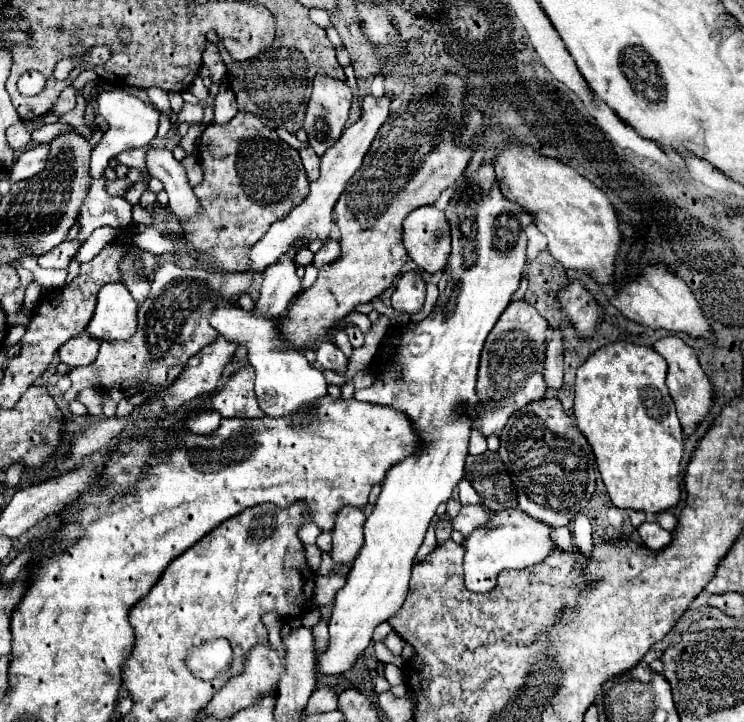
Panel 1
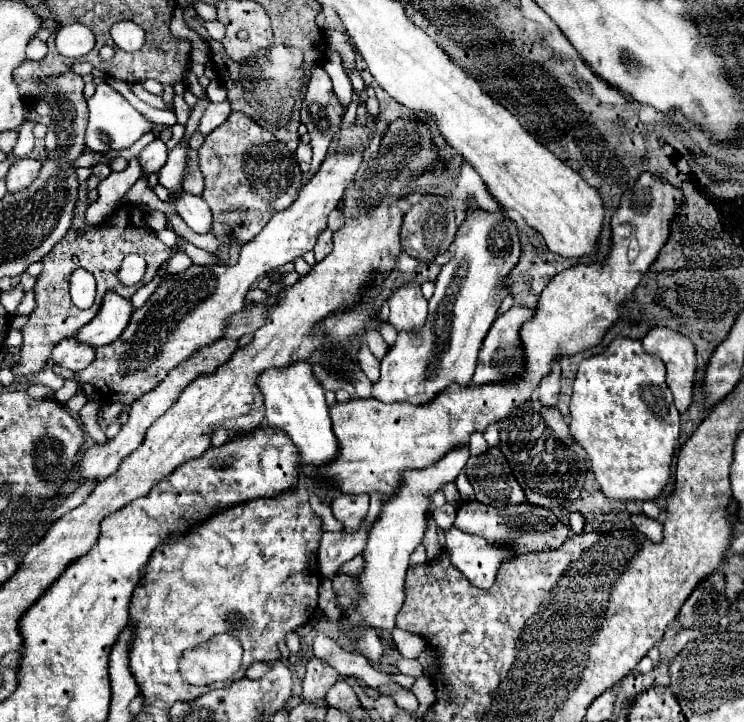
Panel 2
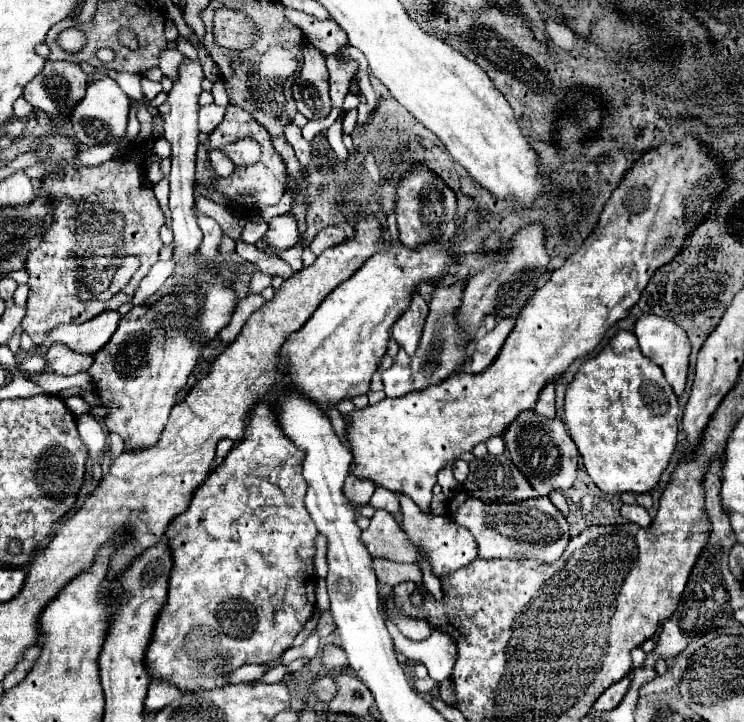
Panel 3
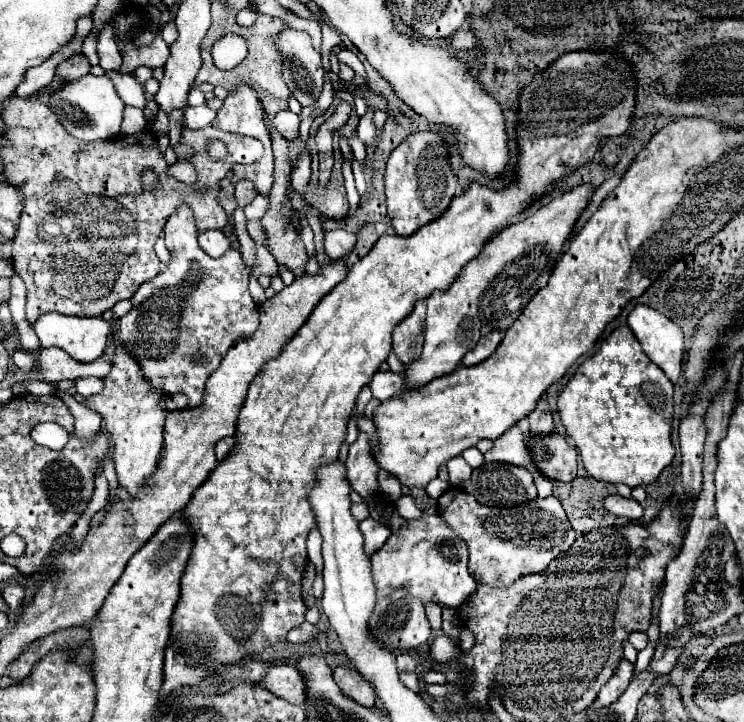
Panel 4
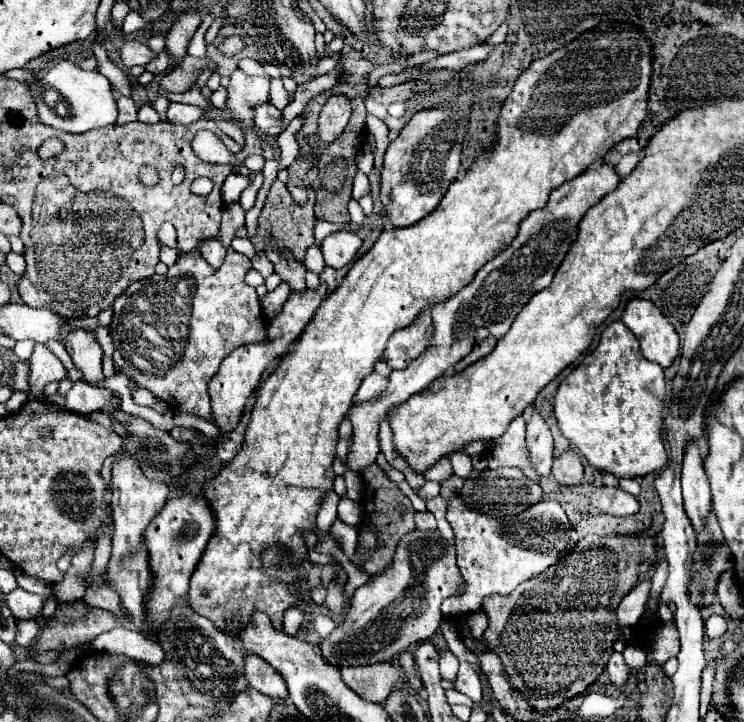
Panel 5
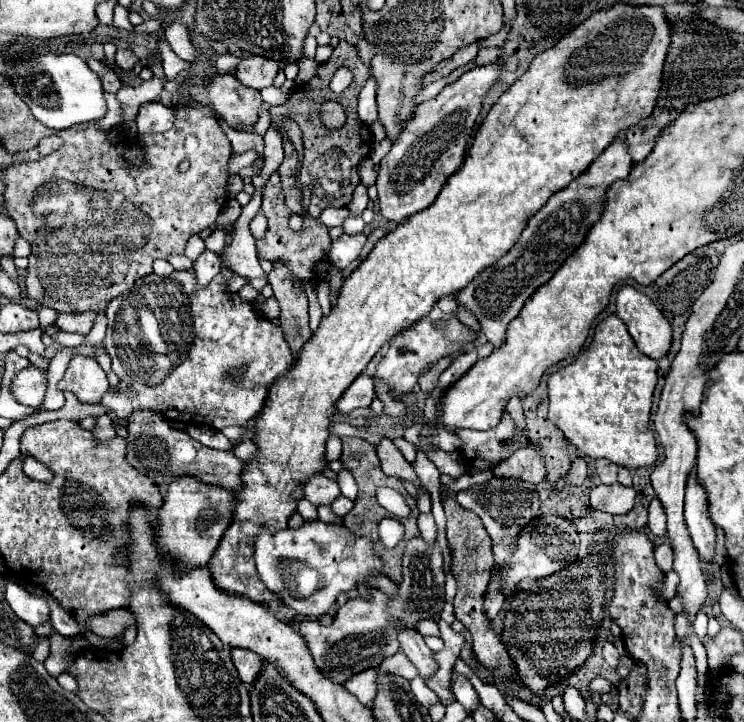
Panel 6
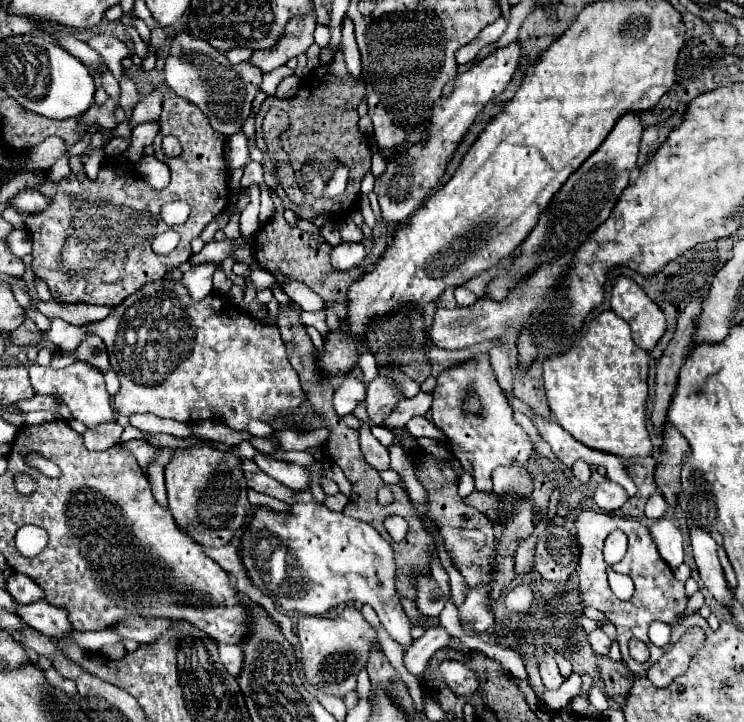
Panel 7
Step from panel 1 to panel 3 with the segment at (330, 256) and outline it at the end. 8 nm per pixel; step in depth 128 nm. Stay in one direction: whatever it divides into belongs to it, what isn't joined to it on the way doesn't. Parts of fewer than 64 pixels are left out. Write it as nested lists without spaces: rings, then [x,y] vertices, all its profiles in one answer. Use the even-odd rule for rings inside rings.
[[[326,226],[326,228],[322,228],[322,230],[318,232],[318,236],[312,240],[310,250],[312,250],[316,256],[320,256],[326,248],[336,246],[336,244],[340,244],[340,242],[344,242],[344,240],[346,240],[346,232],[344,232],[342,228],[338,228],[338,226]]]

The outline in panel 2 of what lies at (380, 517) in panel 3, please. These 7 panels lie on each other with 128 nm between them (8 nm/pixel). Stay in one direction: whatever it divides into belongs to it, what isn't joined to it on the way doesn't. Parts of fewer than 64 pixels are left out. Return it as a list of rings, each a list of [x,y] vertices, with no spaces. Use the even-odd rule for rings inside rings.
[[[360,528],[358,532],[344,536],[344,531],[324,532],[318,548],[318,566],[324,578],[332,578],[336,570],[362,552],[366,546],[368,530]]]

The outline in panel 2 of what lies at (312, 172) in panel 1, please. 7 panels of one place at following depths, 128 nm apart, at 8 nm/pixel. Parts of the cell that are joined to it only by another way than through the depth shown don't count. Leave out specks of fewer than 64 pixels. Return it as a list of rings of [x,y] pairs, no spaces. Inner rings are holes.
[[[300,142],[298,150],[296,150],[296,158],[298,158],[298,164],[300,164],[302,172],[306,174],[310,170],[310,160],[312,160],[312,148],[310,148],[310,144]]]

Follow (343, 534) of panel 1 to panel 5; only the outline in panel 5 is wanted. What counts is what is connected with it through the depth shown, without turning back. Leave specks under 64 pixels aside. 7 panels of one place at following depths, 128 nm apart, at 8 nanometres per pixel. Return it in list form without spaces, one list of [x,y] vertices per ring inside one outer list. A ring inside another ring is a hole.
[[[598,164],[598,168],[588,168],[574,180],[562,184],[550,194],[546,208],[532,212],[524,222],[518,226],[518,236],[512,244],[502,250],[494,260],[484,264],[474,280],[462,288],[458,294],[432,306],[432,344],[428,344],[428,352],[412,360],[406,370],[394,370],[390,374],[388,390],[368,402],[354,404],[350,410],[350,422],[354,426],[352,446],[346,458],[346,464],[354,472],[362,472],[372,464],[378,456],[378,424],[386,418],[388,410],[406,402],[412,394],[422,392],[430,382],[440,378],[446,370],[454,368],[468,352],[472,350],[474,336],[472,326],[484,326],[496,338],[502,338],[510,330],[510,322],[514,322],[516,314],[524,308],[524,304],[540,290],[550,286],[554,272],[558,270],[560,262],[564,260],[570,244],[576,240],[578,224],[598,200],[610,194],[620,182],[620,176],[614,172],[610,164]]]

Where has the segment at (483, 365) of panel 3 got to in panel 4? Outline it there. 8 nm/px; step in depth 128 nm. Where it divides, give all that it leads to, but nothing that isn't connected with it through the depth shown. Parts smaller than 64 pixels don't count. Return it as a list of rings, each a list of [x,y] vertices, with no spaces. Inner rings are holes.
[[[494,330],[494,332],[490,332],[490,334],[482,336],[480,342],[464,356],[462,364],[464,364],[464,366],[476,366],[476,364],[480,364],[482,360],[486,360],[486,358],[498,348],[500,342],[502,342],[502,332],[500,332],[500,330]]]

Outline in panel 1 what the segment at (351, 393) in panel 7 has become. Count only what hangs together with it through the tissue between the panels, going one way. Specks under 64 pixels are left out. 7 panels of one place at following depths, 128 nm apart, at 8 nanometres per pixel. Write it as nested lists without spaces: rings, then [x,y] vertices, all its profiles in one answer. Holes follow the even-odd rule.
[[[486,152],[482,156],[480,166],[470,166],[470,170],[456,182],[454,194],[444,214],[452,230],[450,262],[438,282],[440,298],[434,306],[434,312],[420,324],[408,326],[402,332],[402,344],[400,344],[400,352],[394,364],[402,372],[402,378],[392,380],[390,376],[384,376],[384,378],[376,376],[370,388],[354,392],[356,400],[384,404],[384,406],[392,406],[404,412],[410,418],[418,434],[420,448],[416,454],[408,456],[406,460],[400,460],[386,472],[386,478],[382,482],[382,492],[372,508],[372,514],[366,518],[366,524],[364,524],[364,546],[358,558],[352,562],[346,586],[336,594],[336,602],[334,602],[332,616],[328,622],[328,628],[330,628],[328,646],[324,654],[316,658],[318,678],[342,676],[348,670],[352,670],[360,654],[370,644],[374,628],[380,622],[386,622],[404,604],[406,594],[408,594],[408,580],[410,580],[414,556],[424,540],[426,528],[432,516],[436,514],[436,508],[450,498],[452,488],[464,476],[464,460],[468,456],[468,440],[470,440],[470,428],[472,428],[472,418],[464,410],[464,406],[478,408],[480,404],[474,388],[476,388],[478,360],[480,360],[484,340],[494,328],[500,314],[510,304],[512,294],[518,290],[522,270],[526,264],[526,232],[524,230],[526,226],[534,222],[534,218],[528,210],[520,208],[514,202],[508,202],[502,196],[498,180],[496,180],[496,172],[494,172],[492,152]]]

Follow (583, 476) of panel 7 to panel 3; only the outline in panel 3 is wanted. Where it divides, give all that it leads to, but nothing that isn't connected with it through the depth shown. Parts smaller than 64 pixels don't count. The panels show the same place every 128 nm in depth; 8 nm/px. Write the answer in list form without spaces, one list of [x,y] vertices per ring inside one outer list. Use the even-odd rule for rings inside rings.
[[[534,410],[522,412],[504,432],[506,450],[512,462],[528,478],[538,496],[550,496],[554,490],[568,490],[576,480],[578,470],[578,448],[568,436],[560,418],[542,418]]]

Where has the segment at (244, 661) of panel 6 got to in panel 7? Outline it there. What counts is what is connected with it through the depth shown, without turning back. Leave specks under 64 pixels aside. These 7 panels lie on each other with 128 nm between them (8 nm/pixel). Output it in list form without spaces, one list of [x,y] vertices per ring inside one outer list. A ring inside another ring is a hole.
[[[218,644],[220,660],[232,676],[240,676],[242,668],[242,648],[236,644]]]

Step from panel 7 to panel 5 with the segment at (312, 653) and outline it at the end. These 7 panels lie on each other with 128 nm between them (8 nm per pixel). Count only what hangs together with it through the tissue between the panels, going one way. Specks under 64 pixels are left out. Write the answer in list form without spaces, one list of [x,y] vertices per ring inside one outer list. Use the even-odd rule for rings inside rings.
[[[438,530],[408,532],[396,546],[396,556],[392,564],[384,568],[384,572],[370,576],[370,580],[354,592],[348,616],[344,618],[344,622],[328,638],[320,642],[320,652],[324,660],[334,666],[364,666],[364,664],[388,662],[400,652],[406,652],[406,648],[412,648],[418,642],[428,640],[442,622],[442,614],[440,614],[442,600],[448,596],[456,596],[460,590],[460,584],[464,584],[464,578],[456,564],[454,544],[444,540]]]

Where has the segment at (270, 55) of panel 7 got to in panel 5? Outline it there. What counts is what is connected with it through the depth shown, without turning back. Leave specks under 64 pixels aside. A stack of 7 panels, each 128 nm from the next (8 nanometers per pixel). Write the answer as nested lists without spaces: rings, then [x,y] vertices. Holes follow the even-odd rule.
[[[236,70],[230,76],[230,84],[226,88],[228,98],[226,98],[226,108],[222,110],[222,118],[232,120],[244,128],[248,156],[262,154],[262,140],[254,126],[252,108],[256,108],[256,104],[268,102],[268,90],[270,90],[268,82],[270,78],[248,76],[242,70]]]

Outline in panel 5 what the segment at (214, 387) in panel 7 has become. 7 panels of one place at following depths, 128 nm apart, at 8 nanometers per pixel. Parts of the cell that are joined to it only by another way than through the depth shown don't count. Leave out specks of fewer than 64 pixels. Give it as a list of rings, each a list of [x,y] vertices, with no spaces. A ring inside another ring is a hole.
[[[234,248],[228,250],[228,256],[226,256],[224,264],[222,264],[218,270],[212,270],[212,266],[208,266],[208,262],[200,256],[200,252],[194,252],[194,250],[192,250],[192,252],[178,252],[176,264],[170,266],[164,276],[156,276],[156,278],[160,278],[160,282],[154,282],[152,278],[134,282],[134,284],[132,284],[122,296],[118,296],[116,302],[114,302],[114,320],[112,320],[112,324],[110,324],[110,332],[112,332],[112,338],[114,338],[114,346],[116,346],[116,350],[114,350],[114,364],[116,364],[116,368],[120,368],[120,372],[124,372],[128,378],[132,378],[132,380],[138,384],[138,388],[146,388],[146,390],[150,390],[154,396],[158,396],[158,398],[162,398],[162,400],[170,400],[170,396],[172,396],[172,400],[170,400],[172,410],[192,412],[192,414],[196,414],[196,416],[206,418],[206,420],[212,422],[210,396],[208,396],[206,386],[208,386],[210,378],[218,372],[220,362],[222,362],[234,348],[244,346],[244,344],[262,342],[262,340],[266,338],[266,324],[264,324],[264,318],[262,318],[262,308],[260,308],[258,294],[256,294],[256,290],[254,290],[252,286],[248,286],[248,284],[244,282],[244,276],[246,276],[246,272],[248,272],[250,268],[252,268],[250,260],[248,260],[244,254],[238,254]],[[80,380],[68,392],[68,396],[66,396],[66,408],[70,412],[86,416],[90,412],[101,410],[111,398],[112,393],[106,389],[96,388]]]

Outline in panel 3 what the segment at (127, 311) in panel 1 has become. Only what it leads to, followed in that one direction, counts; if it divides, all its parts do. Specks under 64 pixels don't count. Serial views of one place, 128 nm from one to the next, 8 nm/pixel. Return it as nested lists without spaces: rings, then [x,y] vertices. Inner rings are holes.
[[[108,310],[84,324],[58,326],[48,334],[46,346],[50,346],[52,342],[64,342],[68,348],[80,354],[96,354],[116,332],[120,318],[122,316],[116,310]]]

